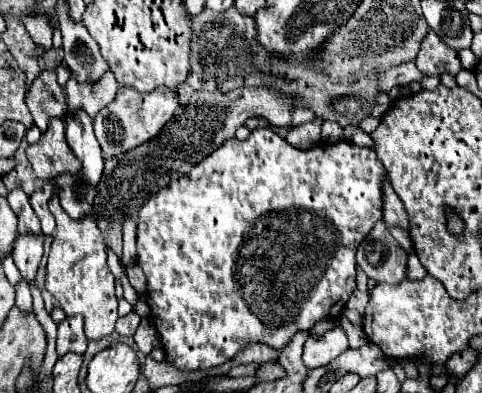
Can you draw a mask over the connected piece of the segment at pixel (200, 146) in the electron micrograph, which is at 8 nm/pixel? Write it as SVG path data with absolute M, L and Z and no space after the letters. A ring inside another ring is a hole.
M251 87L235 89L231 93L195 91L179 107L179 111L175 111L175 119L171 119L171 123L167 123L167 127L155 139L119 157L105 159L105 171L101 175L101 183L97 185L97 197L93 203L93 217L108 247L116 255L121 255L123 217L133 215L153 191L159 191L165 185L165 181L187 175L201 159L231 139L235 129L241 127L249 117L263 117L275 127L287 127L291 123L289 103L273 89Z

